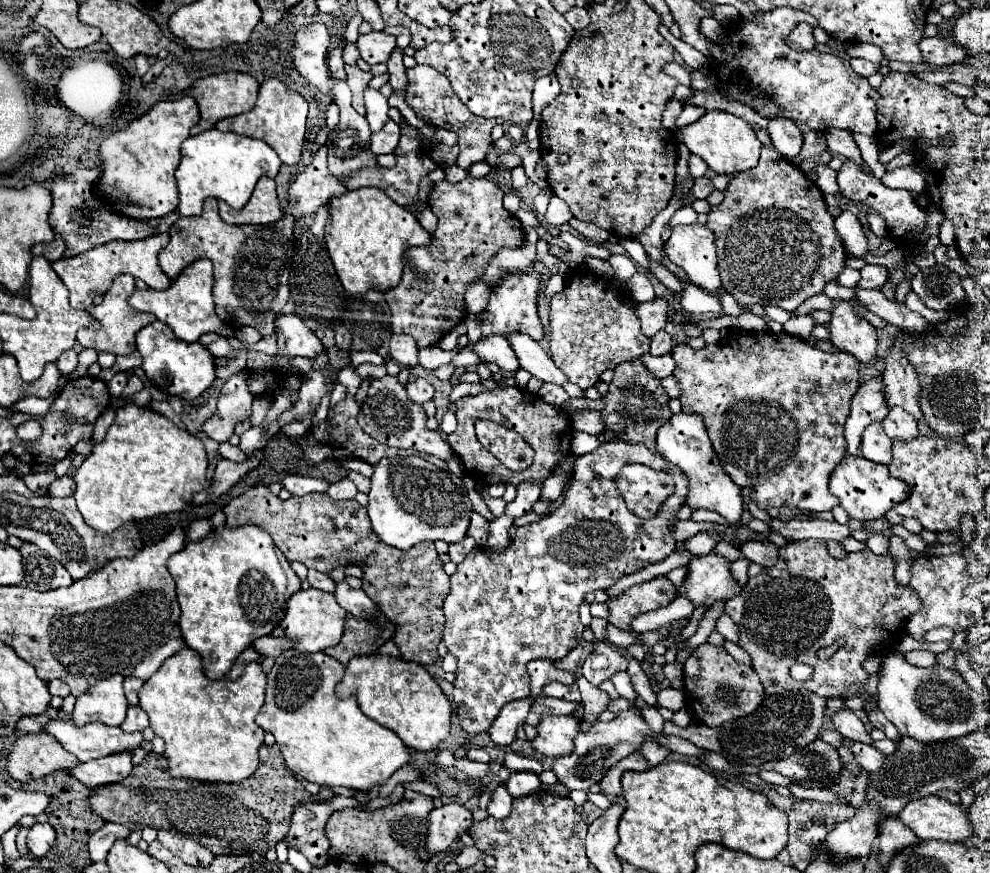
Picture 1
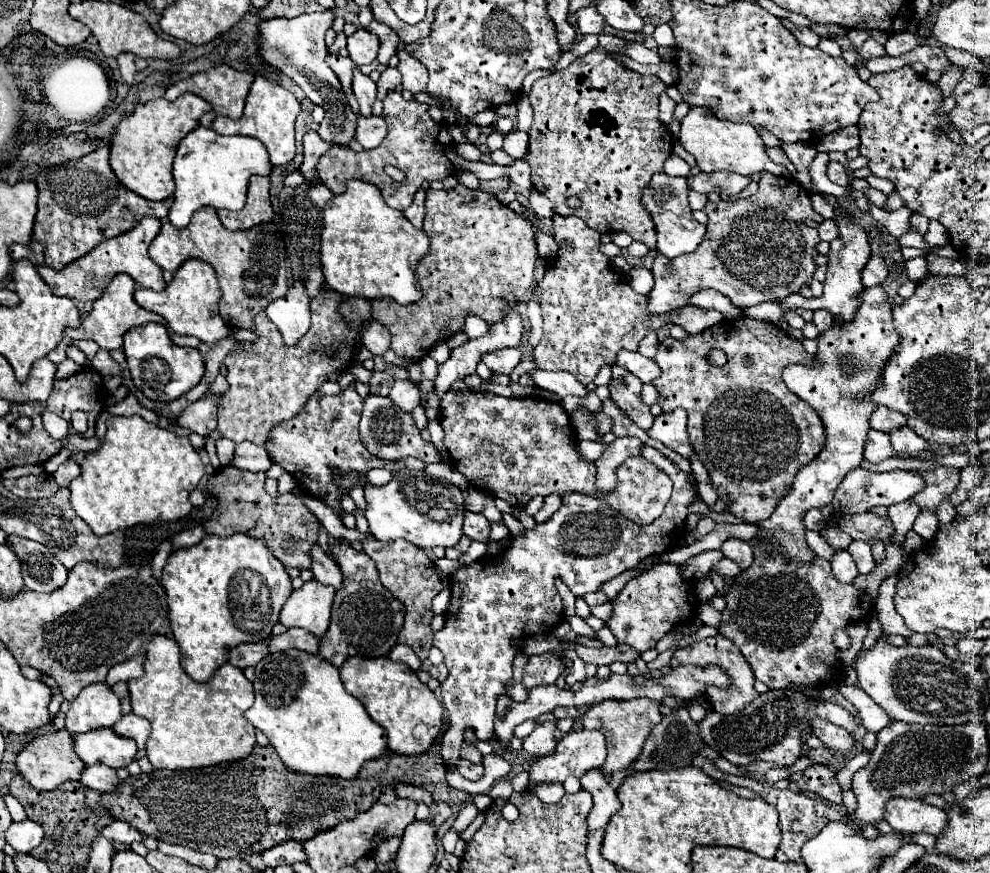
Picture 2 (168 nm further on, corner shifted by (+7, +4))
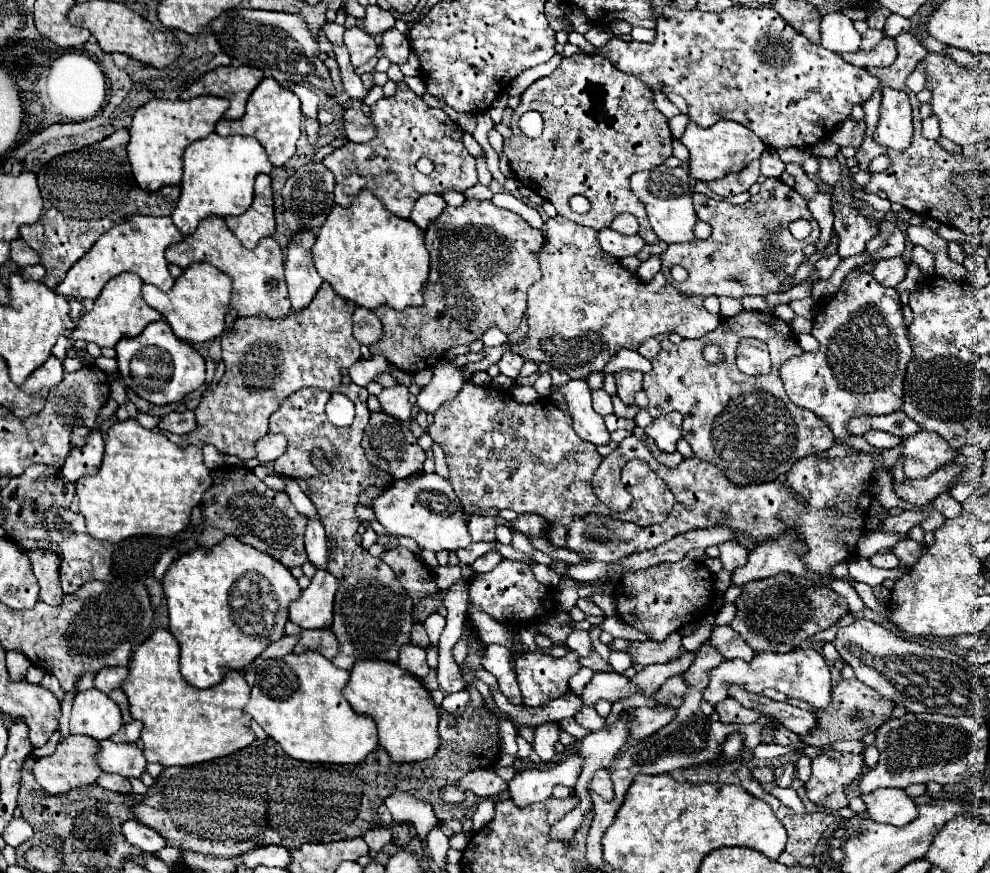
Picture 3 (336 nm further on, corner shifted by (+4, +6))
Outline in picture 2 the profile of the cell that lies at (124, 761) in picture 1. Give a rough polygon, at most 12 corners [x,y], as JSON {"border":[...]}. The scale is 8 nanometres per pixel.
{"border":[[105,763],[85,765],[81,783],[89,789],[115,791],[119,777]]}

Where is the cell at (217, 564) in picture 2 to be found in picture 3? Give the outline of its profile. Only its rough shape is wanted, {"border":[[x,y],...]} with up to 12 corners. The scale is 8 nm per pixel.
{"border":[[226,537],[168,567],[196,689],[282,639],[298,581]]}

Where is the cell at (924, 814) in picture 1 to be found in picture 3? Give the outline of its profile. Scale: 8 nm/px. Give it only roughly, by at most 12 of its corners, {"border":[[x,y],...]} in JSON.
{"border":[[900,789],[862,795],[876,823],[902,827],[916,819],[916,803]]}

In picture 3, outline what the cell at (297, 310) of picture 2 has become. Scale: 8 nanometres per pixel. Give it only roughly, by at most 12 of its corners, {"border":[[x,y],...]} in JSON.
{"border":[[316,231],[292,235],[286,283],[292,309],[304,309],[322,285],[312,265]]}

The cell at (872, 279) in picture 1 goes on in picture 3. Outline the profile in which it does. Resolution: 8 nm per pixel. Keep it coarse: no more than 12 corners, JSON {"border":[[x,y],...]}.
{"border":[[902,257],[880,259],[872,271],[884,287],[896,287],[906,277]]}

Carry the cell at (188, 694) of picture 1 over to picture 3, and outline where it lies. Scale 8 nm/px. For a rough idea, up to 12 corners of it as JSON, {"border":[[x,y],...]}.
{"border":[[168,629],[136,647],[122,689],[146,761],[220,759],[256,735],[250,687],[184,681]]}

